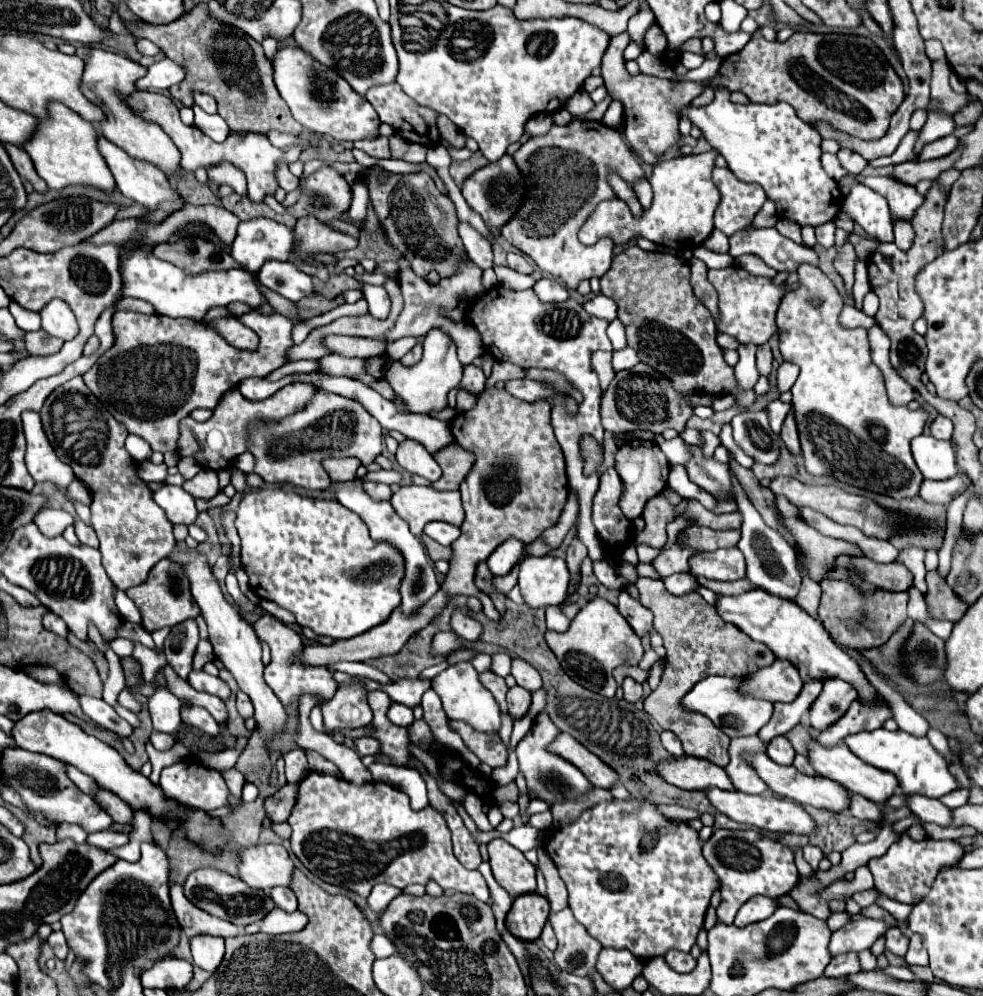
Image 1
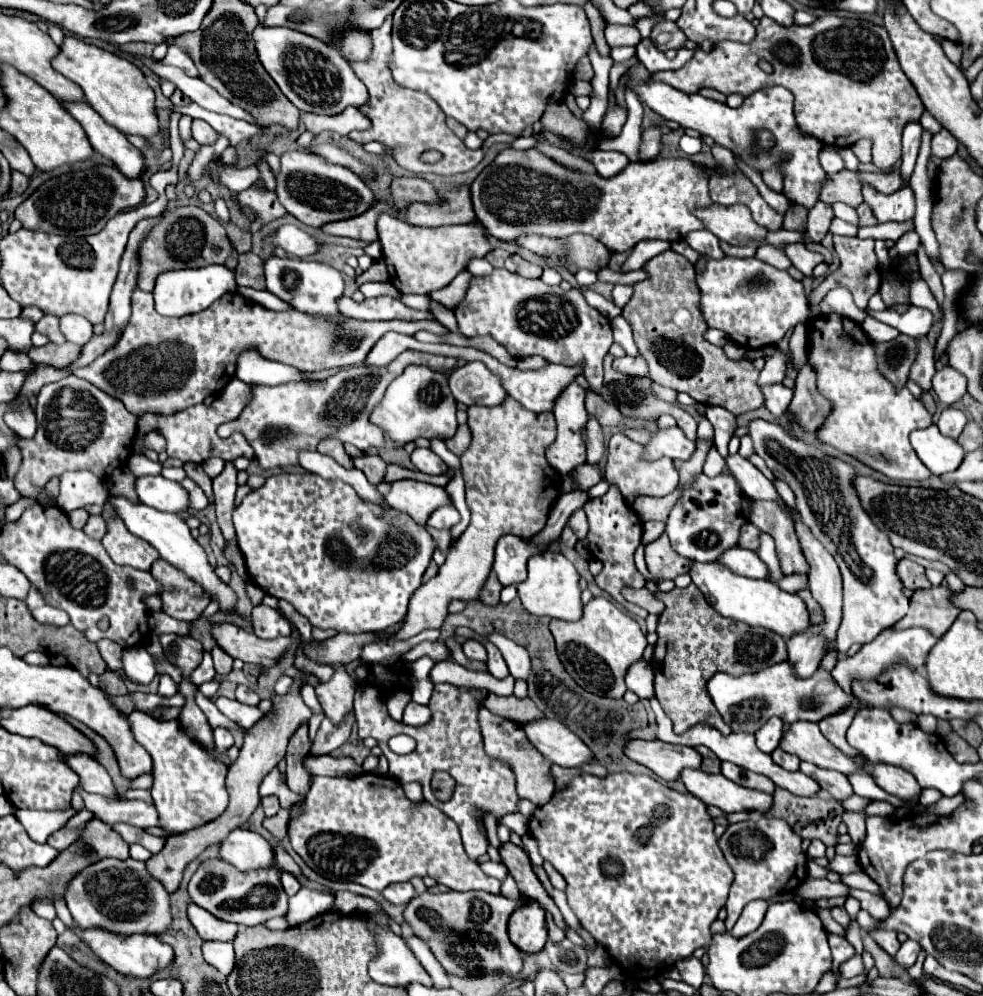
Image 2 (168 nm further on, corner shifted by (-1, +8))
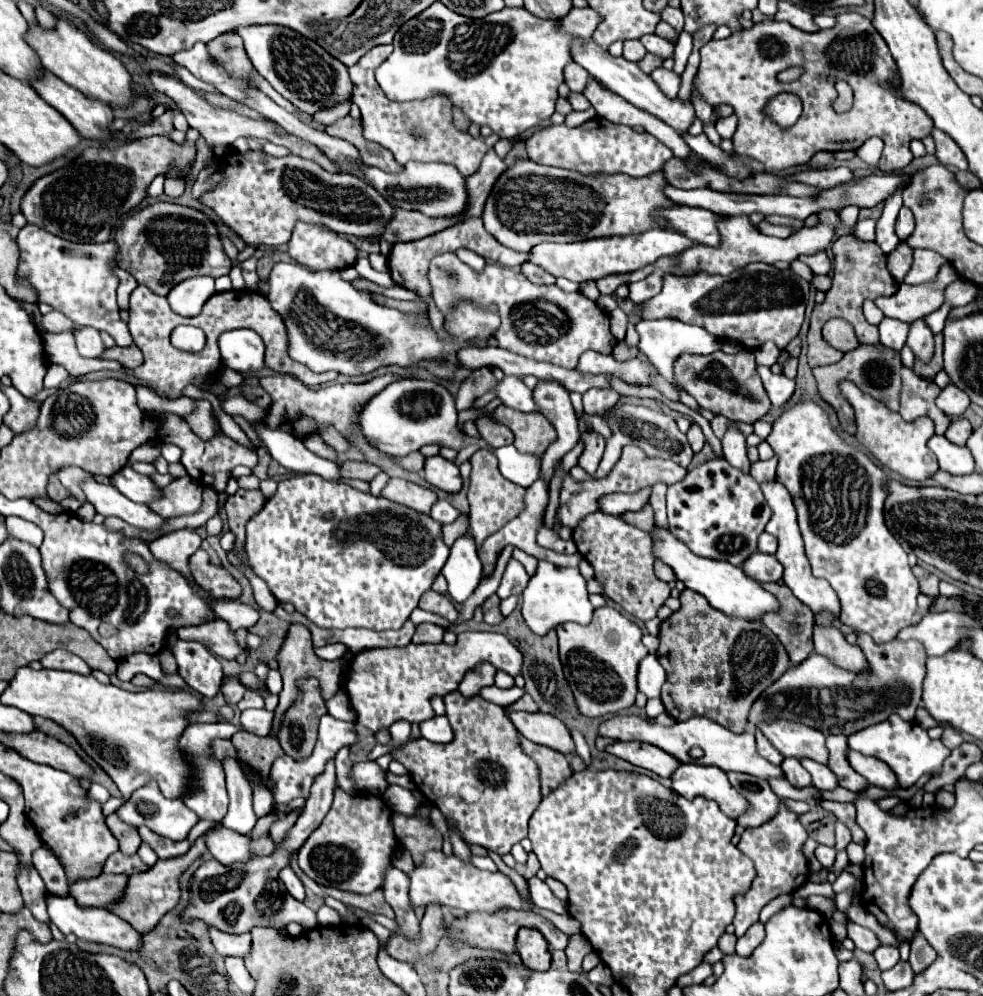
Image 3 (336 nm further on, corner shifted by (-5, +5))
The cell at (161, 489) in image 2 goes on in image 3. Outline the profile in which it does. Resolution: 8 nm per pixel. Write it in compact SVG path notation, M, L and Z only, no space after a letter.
M122 468L116 474L112 474L112 484L130 500L140 502L140 504L150 504L154 500L162 498L162 488L154 484L152 478L140 476L132 468Z

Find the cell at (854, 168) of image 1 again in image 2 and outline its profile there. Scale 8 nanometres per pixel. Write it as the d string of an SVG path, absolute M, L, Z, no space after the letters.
M860 139L852 145L854 155L858 157L860 163L870 163L872 161L872 139Z

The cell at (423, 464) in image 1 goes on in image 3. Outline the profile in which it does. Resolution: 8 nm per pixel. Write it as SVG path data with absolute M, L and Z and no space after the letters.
M430 456L424 462L424 478L444 490L444 492L458 492L462 488L462 480L460 480L460 472L458 466L442 456Z

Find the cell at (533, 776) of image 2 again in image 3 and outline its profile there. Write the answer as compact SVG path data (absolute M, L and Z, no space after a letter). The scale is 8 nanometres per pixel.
M520 736L520 746L522 746L524 754L528 754L538 764L542 796L548 796L554 788L558 788L562 782L566 782L570 778L572 770L568 766L568 758L560 756L560 752L534 744L534 742L526 740L524 736Z

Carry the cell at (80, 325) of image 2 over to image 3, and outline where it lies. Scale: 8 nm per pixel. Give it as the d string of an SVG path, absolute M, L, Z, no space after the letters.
M80 326L78 330L74 330L74 338L76 338L76 346L78 352L86 358L98 358L104 350L104 344L100 340L98 330L88 328L88 326Z

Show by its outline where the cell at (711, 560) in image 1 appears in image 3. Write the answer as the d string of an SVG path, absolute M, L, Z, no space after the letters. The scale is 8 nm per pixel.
M754 552L748 562L742 564L742 570L746 576L754 578L756 582L780 582L782 580L782 566L780 562L776 562L774 556L770 554L762 554L762 552Z

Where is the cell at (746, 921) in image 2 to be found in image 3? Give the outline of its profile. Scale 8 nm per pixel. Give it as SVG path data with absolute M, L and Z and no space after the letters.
M756 922L748 928L748 932L744 936L738 938L736 942L736 954L740 956L748 956L752 954L752 950L764 940L764 924L762 922Z

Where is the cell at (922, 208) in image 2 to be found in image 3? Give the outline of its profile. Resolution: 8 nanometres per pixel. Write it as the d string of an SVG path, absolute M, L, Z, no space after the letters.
M950 262L940 266L938 278L934 284L920 284L912 286L900 284L898 292L888 298L876 298L876 306L884 312L884 316L898 318L902 322L914 322L918 318L924 318L926 314L938 310L944 304L944 286L954 282L958 278L954 266Z

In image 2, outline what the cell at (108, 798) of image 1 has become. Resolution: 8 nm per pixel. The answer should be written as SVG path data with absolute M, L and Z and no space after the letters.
M76 753L76 755L62 755L62 759L72 767L74 773L80 777L80 787L88 793L98 793L104 797L116 797L116 789L112 785L112 779L108 771L90 755Z

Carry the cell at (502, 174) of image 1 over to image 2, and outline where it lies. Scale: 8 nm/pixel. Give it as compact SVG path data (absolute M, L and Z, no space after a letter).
M504 149L492 165L488 165L476 181L470 185L472 203L476 219L488 229L498 241L516 241L520 235L544 235L544 237L568 237L572 233L592 235L600 239L610 251L628 251L644 239L678 241L694 229L704 229L704 225L692 215L694 209L712 205L708 195L708 179L702 167L690 159L656 159L648 163L628 163L618 175L604 179L600 175L584 175L582 171L572 171L538 149L518 151Z

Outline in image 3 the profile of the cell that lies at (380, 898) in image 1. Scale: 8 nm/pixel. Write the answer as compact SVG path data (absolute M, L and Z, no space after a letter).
M432 850L426 854L426 864L416 866L410 874L410 902L414 906L426 906L430 902L438 902L440 906L452 906L464 912L476 910L498 910L498 908L524 908L516 886L502 872L484 872L474 866L464 866L454 856L444 856L442 850Z

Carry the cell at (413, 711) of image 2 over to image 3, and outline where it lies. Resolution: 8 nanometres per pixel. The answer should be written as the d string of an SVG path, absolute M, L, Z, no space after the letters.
M446 716L428 718L428 720L420 722L418 726L420 726L420 734L430 742L444 744L444 742L452 740L452 728L450 728L450 722Z

